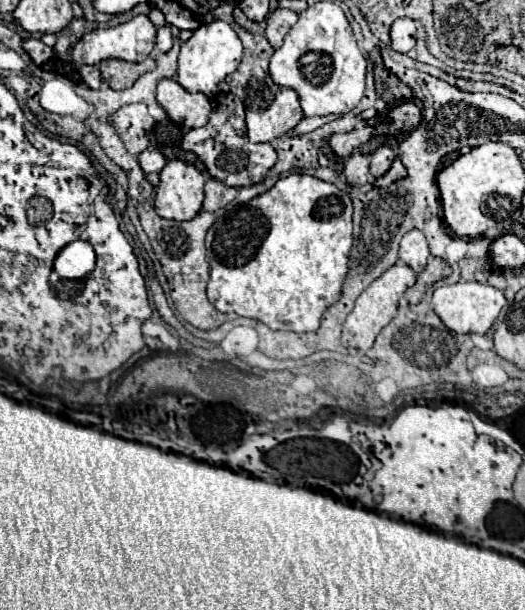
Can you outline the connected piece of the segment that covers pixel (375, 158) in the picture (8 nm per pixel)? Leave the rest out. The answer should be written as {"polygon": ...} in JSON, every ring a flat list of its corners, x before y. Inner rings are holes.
{"polygon":[[379,147,373,155,371,155,371,175,373,177,381,177,391,165,393,165,395,153,389,147]]}

